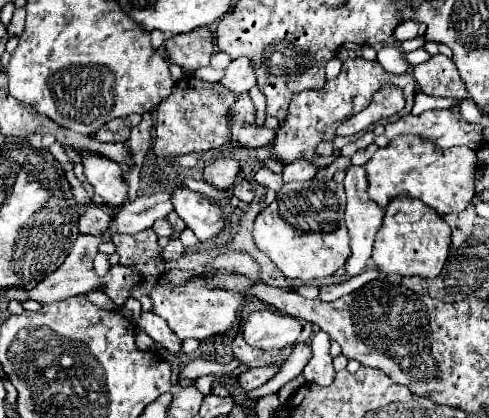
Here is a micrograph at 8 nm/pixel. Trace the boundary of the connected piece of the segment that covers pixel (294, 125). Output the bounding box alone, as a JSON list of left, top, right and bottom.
[272,58,416,168]

